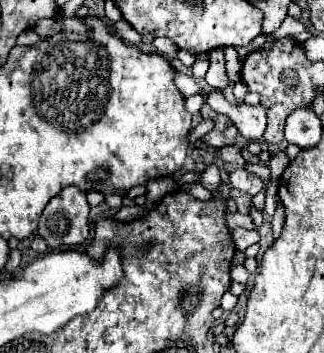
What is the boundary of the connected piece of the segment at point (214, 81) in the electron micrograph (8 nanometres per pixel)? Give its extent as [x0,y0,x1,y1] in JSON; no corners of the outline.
[206,48,230,90]

